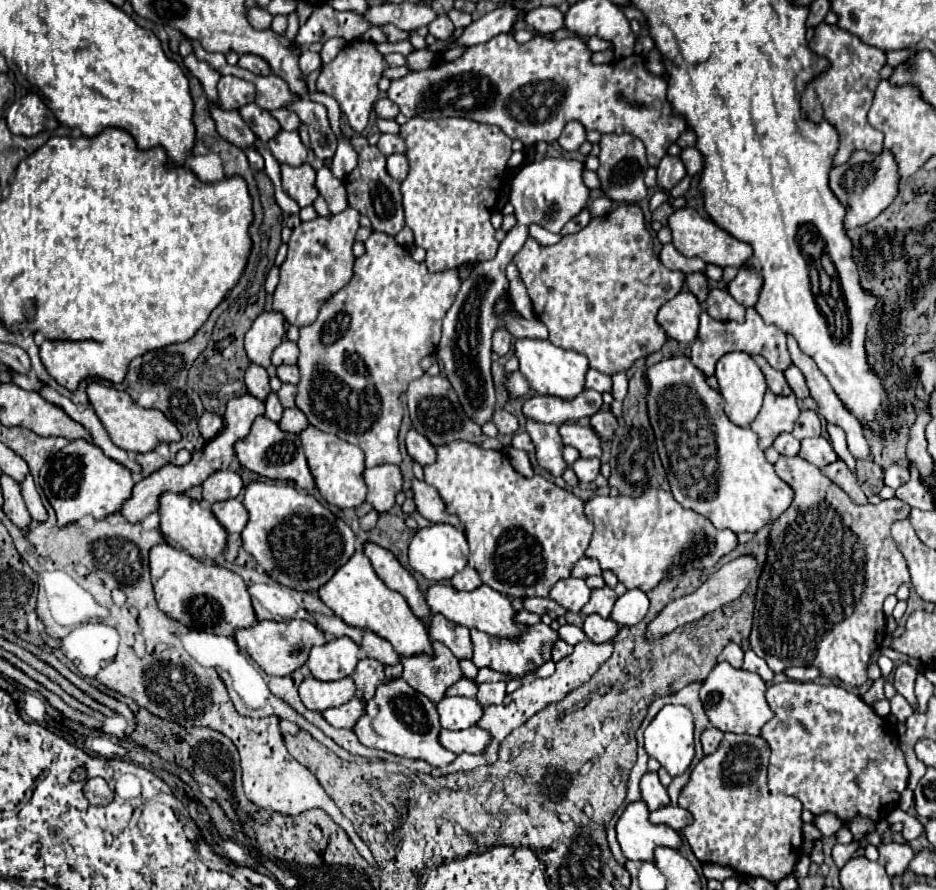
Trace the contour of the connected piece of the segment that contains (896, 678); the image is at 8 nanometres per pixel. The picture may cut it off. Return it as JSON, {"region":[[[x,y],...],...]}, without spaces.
{"region":[[[905,661],[899,667],[895,667],[895,671],[893,671],[893,687],[897,689],[899,695],[903,695],[909,701],[909,705],[913,709],[917,709],[917,699],[913,693],[915,677],[917,677],[917,669]]]}

